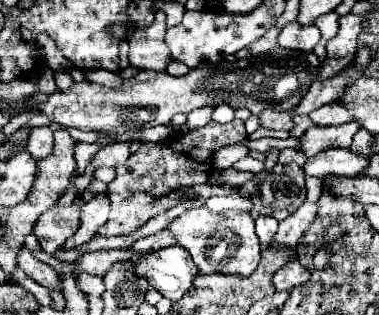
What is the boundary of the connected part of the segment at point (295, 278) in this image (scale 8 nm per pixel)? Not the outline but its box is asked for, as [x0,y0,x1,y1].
[272,261,310,291]

